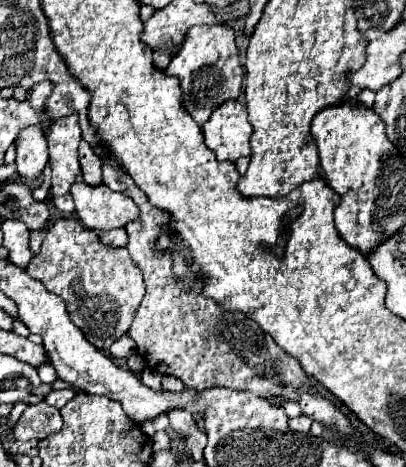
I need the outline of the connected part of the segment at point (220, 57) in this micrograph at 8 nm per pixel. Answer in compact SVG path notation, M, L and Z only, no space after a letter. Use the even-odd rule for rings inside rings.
M195 26L187 32L185 42L171 64L165 68L167 76L177 76L183 88L183 104L197 124L205 124L211 112L227 102L237 100L243 84L243 66L235 34L229 26Z

